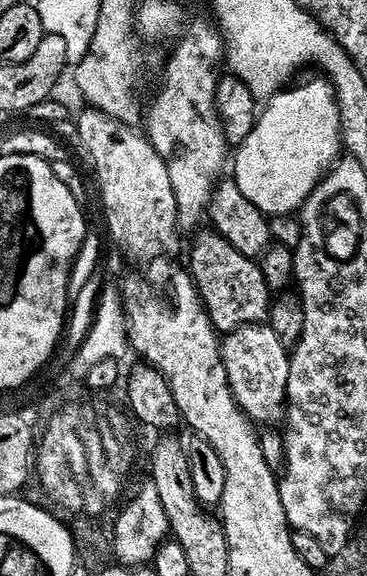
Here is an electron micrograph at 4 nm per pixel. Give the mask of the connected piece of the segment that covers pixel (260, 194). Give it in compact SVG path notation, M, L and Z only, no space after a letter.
M319 79L312 80L309 84L293 83L269 97L259 109L256 125L235 149L230 172L232 168L231 175L235 179L238 190L242 190L242 194L246 194L246 198L250 198L250 202L254 202L254 206L258 206L258 210L262 210L269 218L299 213L310 190L314 190L316 183L328 173L328 169L341 155L342 133L336 91L328 79Z

